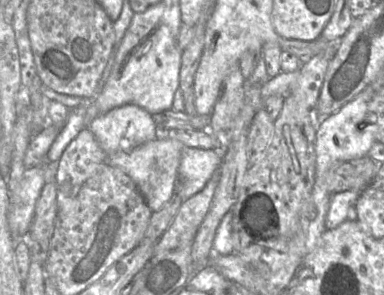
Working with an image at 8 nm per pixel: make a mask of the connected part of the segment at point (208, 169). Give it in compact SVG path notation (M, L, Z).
M184 147L178 168L176 195L185 200L200 192L218 172L223 150Z

